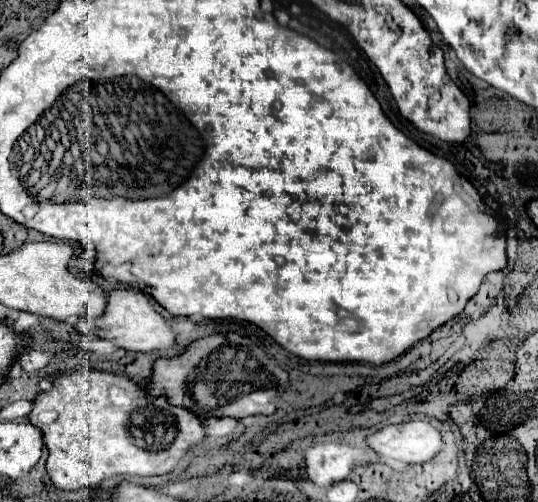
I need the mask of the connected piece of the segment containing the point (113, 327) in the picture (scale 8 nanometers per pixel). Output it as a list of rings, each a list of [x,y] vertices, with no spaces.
[[[112,290],[108,294],[106,312],[98,320],[82,318],[76,324],[76,328],[86,336],[100,336],[106,340],[116,340],[120,348],[132,350],[132,352],[144,352],[144,354],[154,352],[154,350],[166,352],[174,348],[176,344],[176,334],[172,326],[166,322],[166,318],[154,310],[148,296],[134,290]]]

